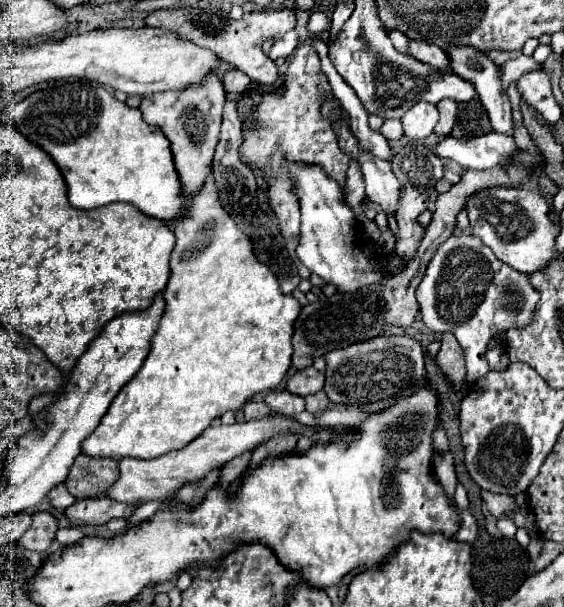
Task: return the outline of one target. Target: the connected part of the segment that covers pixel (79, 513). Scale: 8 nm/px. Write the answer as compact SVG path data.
M96 496L96 498L86 498L70 508L66 508L66 516L70 522L76 526L94 526L94 524L106 524L112 518L128 518L138 506L124 504L110 500L106 496Z

